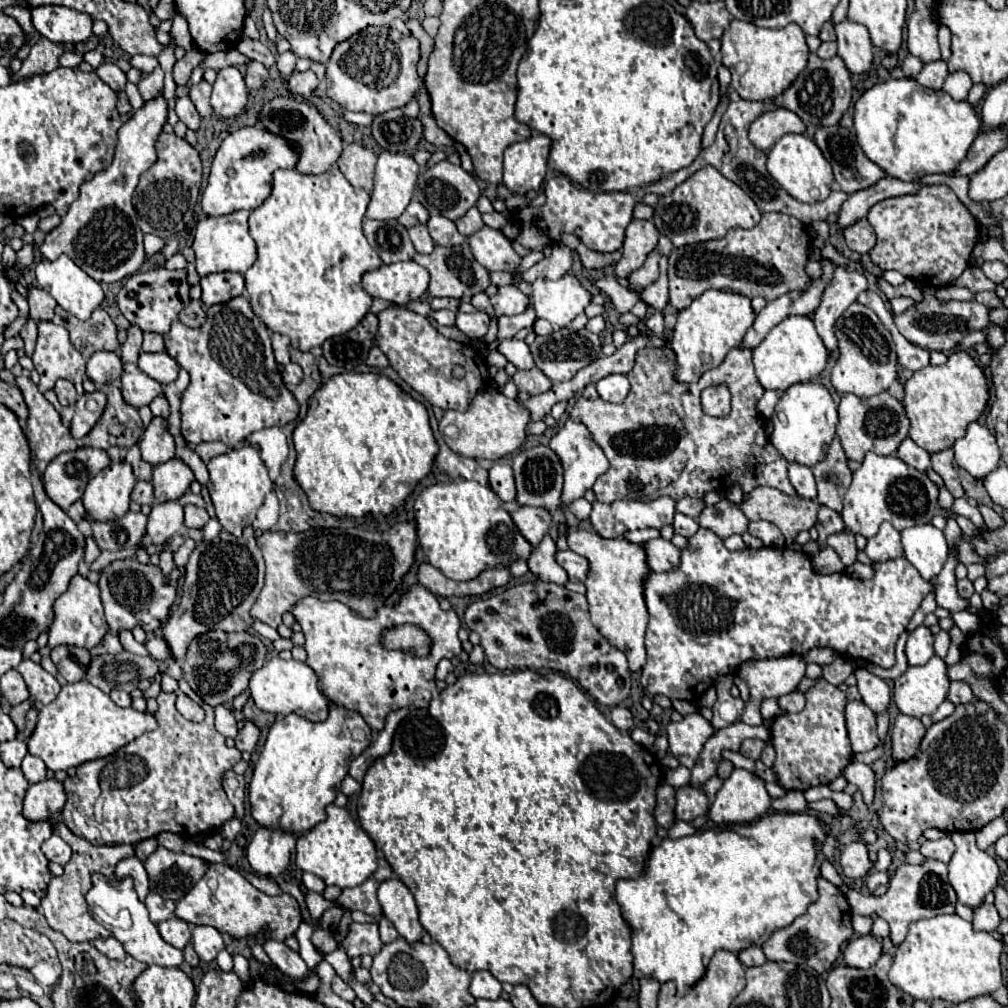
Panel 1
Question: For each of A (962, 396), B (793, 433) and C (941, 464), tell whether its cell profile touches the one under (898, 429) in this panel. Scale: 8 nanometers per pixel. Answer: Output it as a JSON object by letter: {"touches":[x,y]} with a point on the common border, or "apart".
{"A":{"touches":[906,418]},"B":{"touches":[837,422]},"C":"apart"}

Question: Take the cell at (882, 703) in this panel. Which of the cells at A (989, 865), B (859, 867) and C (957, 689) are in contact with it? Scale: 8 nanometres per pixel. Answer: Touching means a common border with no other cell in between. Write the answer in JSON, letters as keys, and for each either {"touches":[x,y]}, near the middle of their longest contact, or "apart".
{"A":"apart","B":"apart","C":"apart"}

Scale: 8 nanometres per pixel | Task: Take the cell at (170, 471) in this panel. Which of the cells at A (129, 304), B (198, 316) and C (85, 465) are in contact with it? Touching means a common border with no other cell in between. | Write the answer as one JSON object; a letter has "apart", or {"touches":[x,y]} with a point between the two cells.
{"A":"apart","B":"apart","C":"apart"}

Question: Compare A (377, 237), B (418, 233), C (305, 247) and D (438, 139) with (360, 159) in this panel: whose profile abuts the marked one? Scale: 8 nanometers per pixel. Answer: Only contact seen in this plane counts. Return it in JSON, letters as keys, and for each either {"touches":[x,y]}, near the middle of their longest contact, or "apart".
{"A":"apart","B":"apart","C":{"touches":[349,181]},"D":"apart"}

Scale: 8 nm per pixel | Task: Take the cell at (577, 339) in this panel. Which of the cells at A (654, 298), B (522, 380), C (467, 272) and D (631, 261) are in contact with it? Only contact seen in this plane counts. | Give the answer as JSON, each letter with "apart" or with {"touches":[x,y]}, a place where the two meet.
{"A":"apart","B":{"touches":[544,374]},"C":"apart","D":"apart"}

